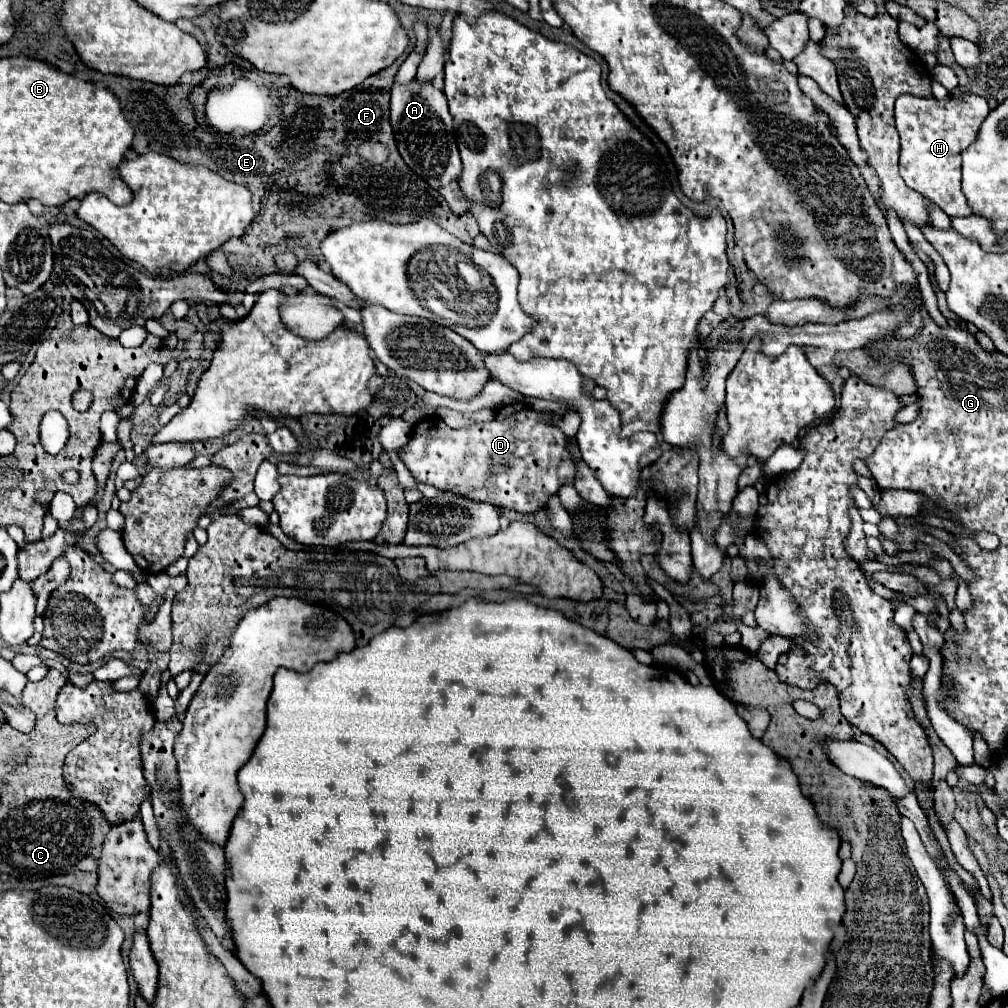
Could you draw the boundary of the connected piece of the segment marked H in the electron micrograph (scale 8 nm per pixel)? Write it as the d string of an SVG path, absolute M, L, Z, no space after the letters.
M904 93L896 99L896 129L900 133L900 175L906 185L920 195L928 197L936 205L940 205L950 217L968 217L972 215L972 207L968 205L962 189L960 189L960 153L976 141L982 121L988 117L988 103L984 97L976 93L960 93L948 95L938 101L934 97L916 97Z

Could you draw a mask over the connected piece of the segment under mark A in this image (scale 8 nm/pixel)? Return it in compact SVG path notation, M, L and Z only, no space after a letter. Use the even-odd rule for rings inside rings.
M416 79L408 85L394 85L390 101L390 125L394 131L398 151L406 165L448 201L448 207L454 215L466 213L468 199L464 197L458 185L462 161L458 155L452 117L448 113L444 93L438 91L432 83L420 85Z

